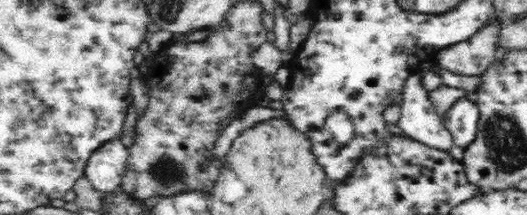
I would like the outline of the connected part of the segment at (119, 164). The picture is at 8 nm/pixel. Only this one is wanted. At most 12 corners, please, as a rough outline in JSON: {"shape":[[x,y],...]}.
{"shape":[[121,137],[93,150],[84,175],[102,194],[118,191],[129,156]]}

